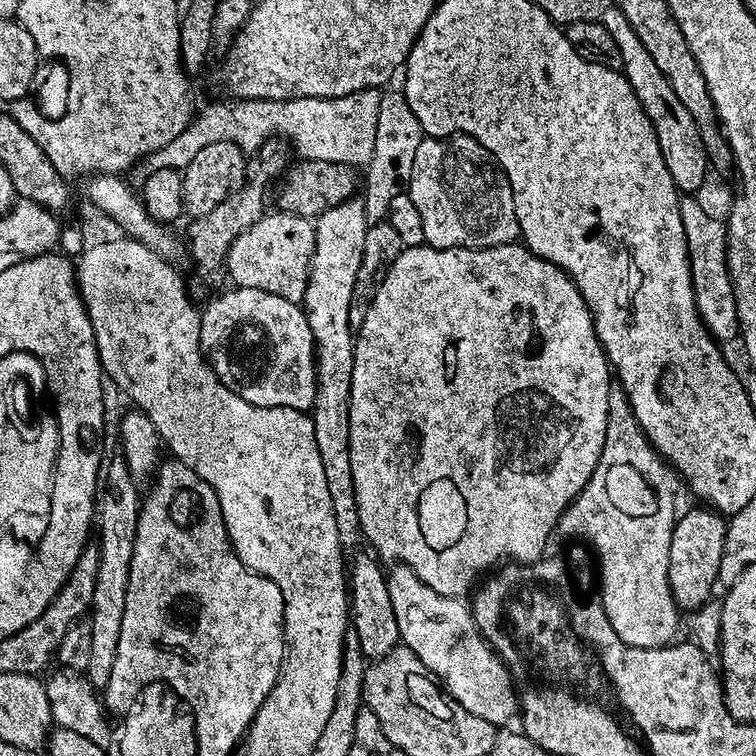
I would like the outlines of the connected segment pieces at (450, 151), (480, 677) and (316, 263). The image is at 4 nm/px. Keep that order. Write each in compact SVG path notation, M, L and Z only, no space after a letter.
M457 134L447 138L424 138L415 151L407 194L422 217L424 244L429 248L493 248L520 240L510 182L492 155L471 136Z
M426 586L424 600L396 600L392 608L401 643L418 656L455 701L460 696L492 696L492 692L511 692L515 688L507 664L477 631L471 609L461 599L438 594Z
M353 196L315 219L315 248L311 256L309 278L302 301L303 308L348 308L369 224L364 202Z

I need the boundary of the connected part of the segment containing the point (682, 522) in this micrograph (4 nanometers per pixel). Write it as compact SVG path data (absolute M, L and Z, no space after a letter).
M696 506L675 521L670 542L668 566L669 585L679 609L686 612L697 610L710 597L719 579L722 550L725 544L725 519L713 509Z

